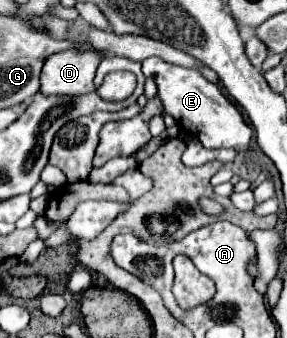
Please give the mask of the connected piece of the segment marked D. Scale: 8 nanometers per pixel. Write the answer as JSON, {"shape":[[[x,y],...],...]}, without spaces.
{"shape":[[[68,49],[54,53],[46,59],[40,75],[40,91],[44,95],[82,95],[90,93],[94,87],[94,73],[100,61],[104,59],[102,51],[78,51],[78,49]]]}

